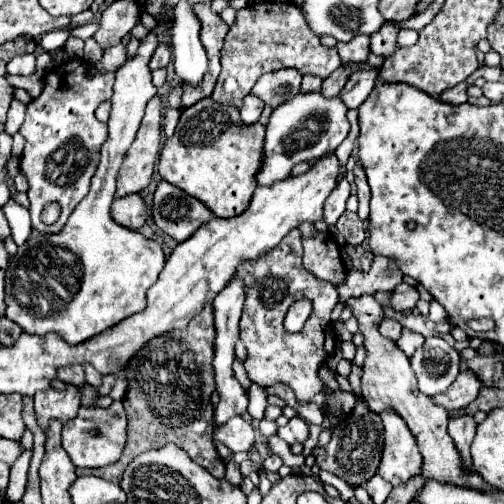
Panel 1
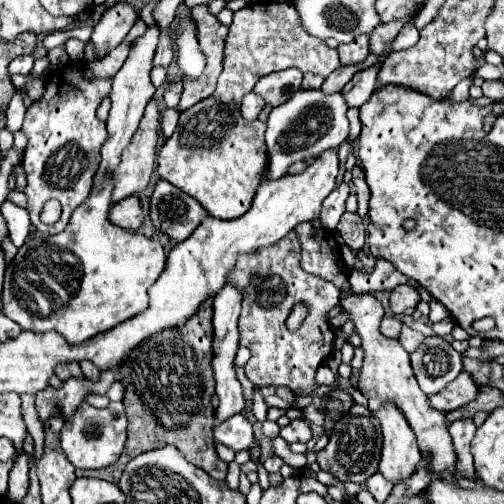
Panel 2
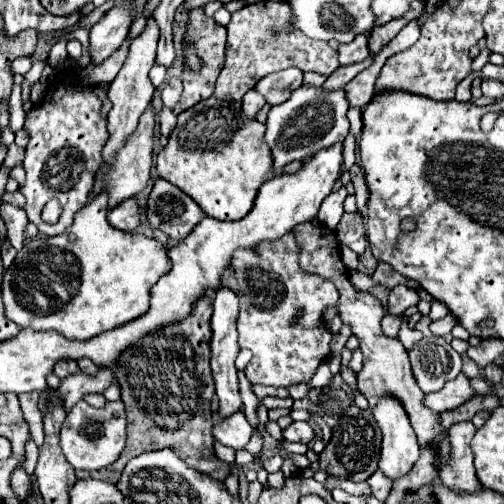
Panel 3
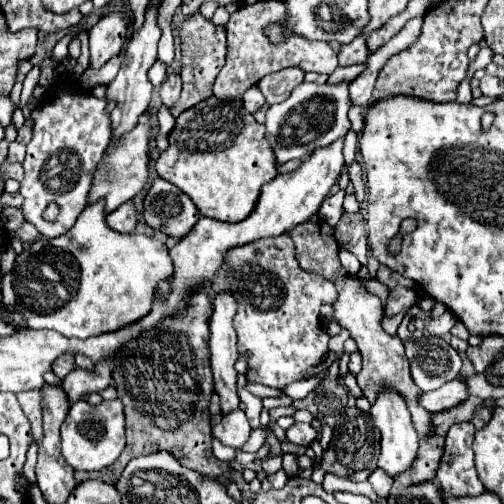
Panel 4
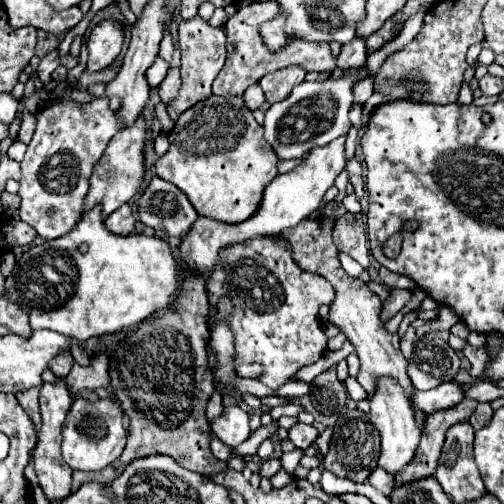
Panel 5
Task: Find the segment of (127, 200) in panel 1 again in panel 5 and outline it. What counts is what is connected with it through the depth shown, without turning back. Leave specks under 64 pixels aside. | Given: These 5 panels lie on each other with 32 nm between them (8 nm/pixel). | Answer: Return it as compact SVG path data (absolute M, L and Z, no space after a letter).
M128 204L120 206L120 208L118 208L116 212L112 212L112 214L106 218L106 222L104 222L104 226L106 226L112 234L118 234L118 236L128 236L128 234L132 234L134 224L136 224L136 216L134 216L134 212L132 212L132 208L130 208Z

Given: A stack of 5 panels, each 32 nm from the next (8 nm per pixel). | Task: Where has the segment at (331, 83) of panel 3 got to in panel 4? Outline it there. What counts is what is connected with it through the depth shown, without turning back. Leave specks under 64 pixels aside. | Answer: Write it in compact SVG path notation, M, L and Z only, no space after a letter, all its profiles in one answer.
M366 64L352 66L352 68L336 68L336 70L330 74L328 82L330 82L330 84L336 84L336 82L342 82L342 80L354 80L354 78L364 70L364 66L366 66Z

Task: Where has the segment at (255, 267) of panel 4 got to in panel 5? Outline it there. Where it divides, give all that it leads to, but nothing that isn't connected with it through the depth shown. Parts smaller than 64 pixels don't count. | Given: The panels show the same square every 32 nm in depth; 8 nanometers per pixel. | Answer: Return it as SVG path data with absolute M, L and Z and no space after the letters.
M252 238L230 244L220 250L220 262L208 276L206 292L210 310L216 310L220 298L230 298L232 314L228 326L234 332L234 366L262 364L262 384L280 388L292 376L322 358L328 344L318 322L318 308L332 302L334 288L316 274L300 270L284 240Z

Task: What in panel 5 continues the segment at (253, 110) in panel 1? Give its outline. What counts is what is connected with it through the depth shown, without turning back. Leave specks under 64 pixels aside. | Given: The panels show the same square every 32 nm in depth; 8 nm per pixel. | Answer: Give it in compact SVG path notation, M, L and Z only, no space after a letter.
M252 84L246 92L244 92L244 102L248 104L248 108L256 110L264 104L264 92L260 88L260 84Z

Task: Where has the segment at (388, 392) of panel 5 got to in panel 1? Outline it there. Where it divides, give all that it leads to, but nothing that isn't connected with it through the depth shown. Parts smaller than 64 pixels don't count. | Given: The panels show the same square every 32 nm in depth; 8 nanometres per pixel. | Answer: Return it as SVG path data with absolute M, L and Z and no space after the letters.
M394 410L380 412L384 426L384 450L378 474L392 486L404 484L420 472L422 454L404 420Z

